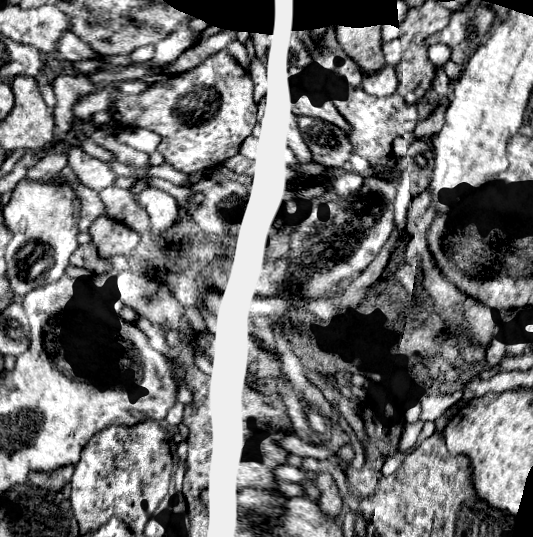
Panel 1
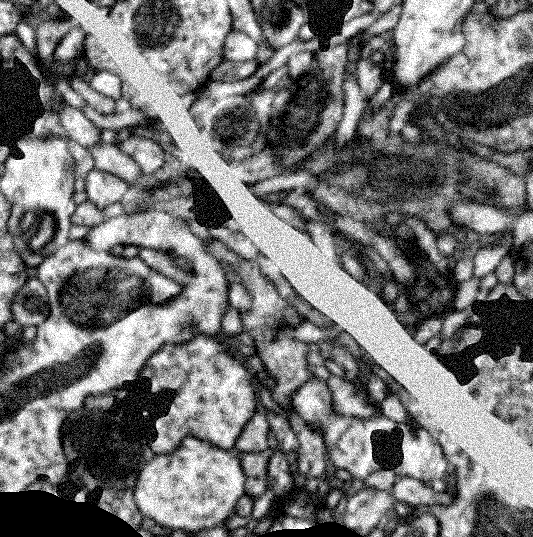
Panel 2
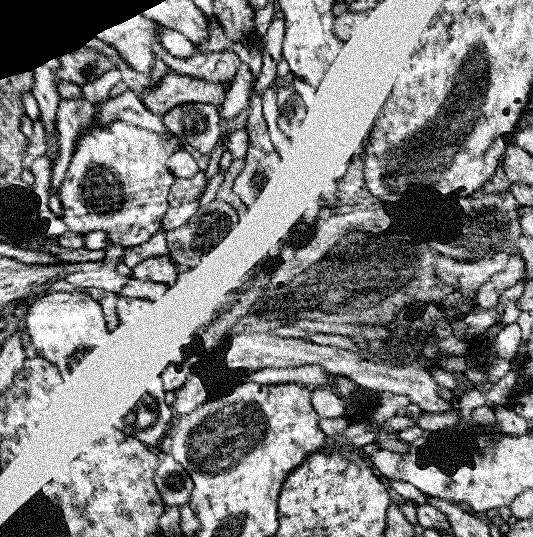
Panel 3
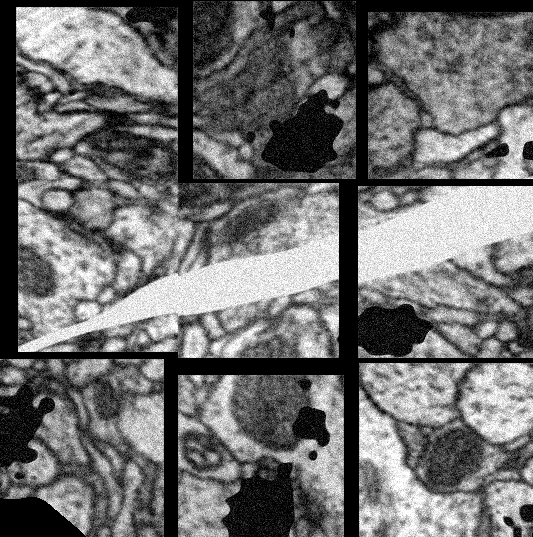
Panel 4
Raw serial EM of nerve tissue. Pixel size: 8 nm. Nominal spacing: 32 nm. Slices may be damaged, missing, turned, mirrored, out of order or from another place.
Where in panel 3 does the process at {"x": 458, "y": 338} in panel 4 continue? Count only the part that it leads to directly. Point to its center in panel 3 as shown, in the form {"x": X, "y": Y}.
{"x": 399, "y": 533}

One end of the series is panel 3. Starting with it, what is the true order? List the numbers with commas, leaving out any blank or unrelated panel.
3, 2, 1, 4

